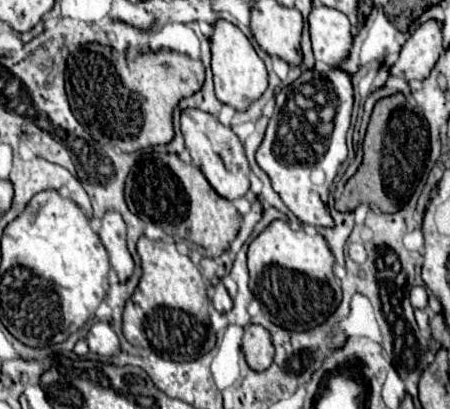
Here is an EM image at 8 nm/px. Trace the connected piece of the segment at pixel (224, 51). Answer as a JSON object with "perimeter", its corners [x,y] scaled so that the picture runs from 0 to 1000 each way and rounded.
{"perimeter":[[[482,51],[473,90],[469,90],[469,169],[478,198],[478,227],[491,252],[513,257],[527,271],[549,271],[558,252],[567,252],[593,218],[593,169],[589,154],[567,130],[558,100],[536,81],[531,66],[509,51]]]}

